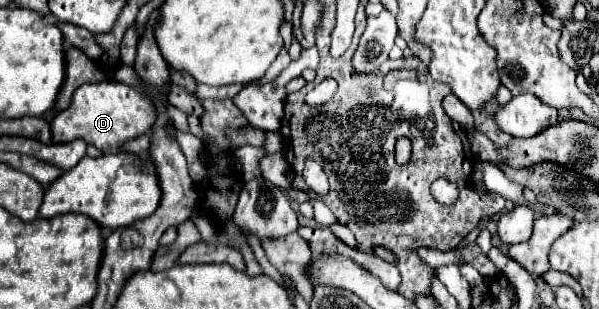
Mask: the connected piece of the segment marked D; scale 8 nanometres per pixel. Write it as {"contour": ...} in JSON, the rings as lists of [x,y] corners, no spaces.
{"contour":[[[103,81],[81,85],[73,103],[59,111],[53,121],[53,143],[69,143],[73,139],[85,139],[93,143],[101,153],[117,153],[127,141],[149,133],[153,127],[153,119],[157,119],[157,111],[153,111],[153,103],[149,103],[145,93],[139,93],[135,87],[129,87],[119,81]]]}

